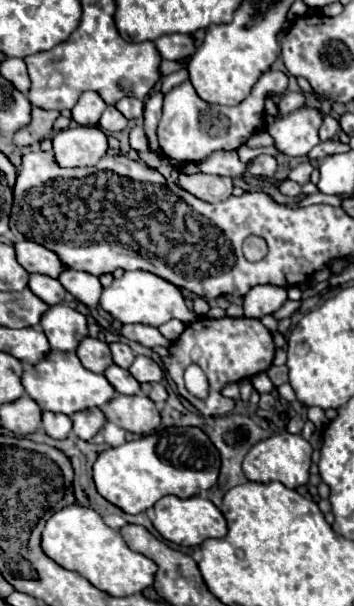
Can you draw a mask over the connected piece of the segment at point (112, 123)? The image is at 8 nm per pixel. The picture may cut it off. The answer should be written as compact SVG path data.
M108 105L106 111L102 113L102 119L100 119L100 127L104 131L110 131L110 133L116 133L116 131L122 131L128 127L128 119L114 107L114 105Z

